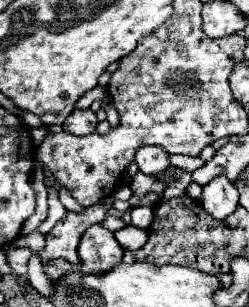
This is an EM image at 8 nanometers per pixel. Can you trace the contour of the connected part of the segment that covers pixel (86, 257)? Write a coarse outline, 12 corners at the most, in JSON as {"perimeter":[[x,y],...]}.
{"perimeter":[[100,223],[86,229],[80,259],[94,273],[112,269],[124,249]]}

